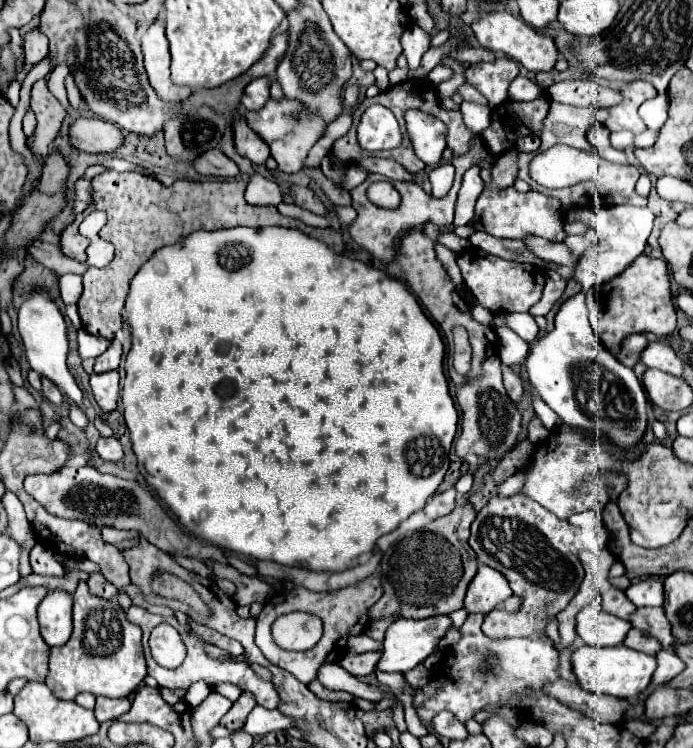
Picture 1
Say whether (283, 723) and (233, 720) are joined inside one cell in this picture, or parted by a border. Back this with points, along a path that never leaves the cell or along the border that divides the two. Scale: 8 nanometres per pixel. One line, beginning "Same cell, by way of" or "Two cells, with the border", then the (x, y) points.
Two cells, with the border (243, 730), (248, 715), (250, 714), (250, 711), (252, 711), (252, 709), (254, 709), (254, 707), (257, 704)

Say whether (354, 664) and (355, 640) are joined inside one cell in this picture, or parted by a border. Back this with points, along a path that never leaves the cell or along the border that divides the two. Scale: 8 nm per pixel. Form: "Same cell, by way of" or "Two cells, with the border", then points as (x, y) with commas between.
Two cells, with the border (346, 653), (360, 654), (372, 651), (381, 652)

